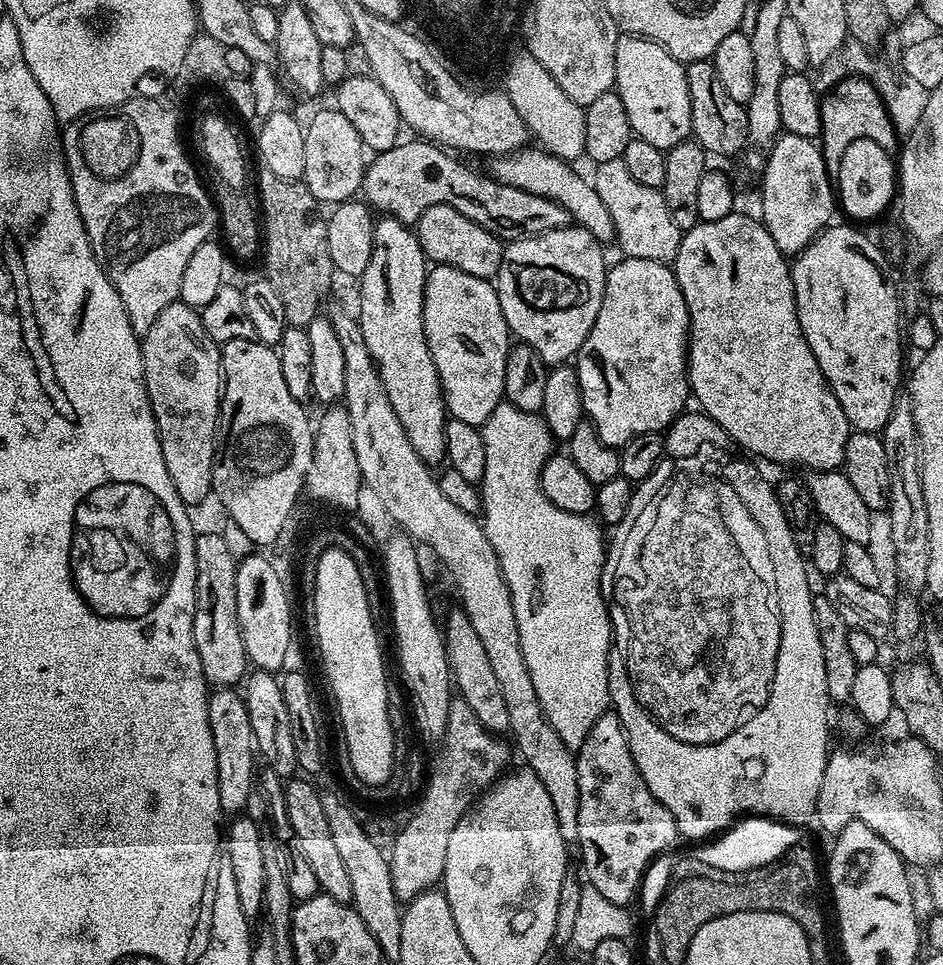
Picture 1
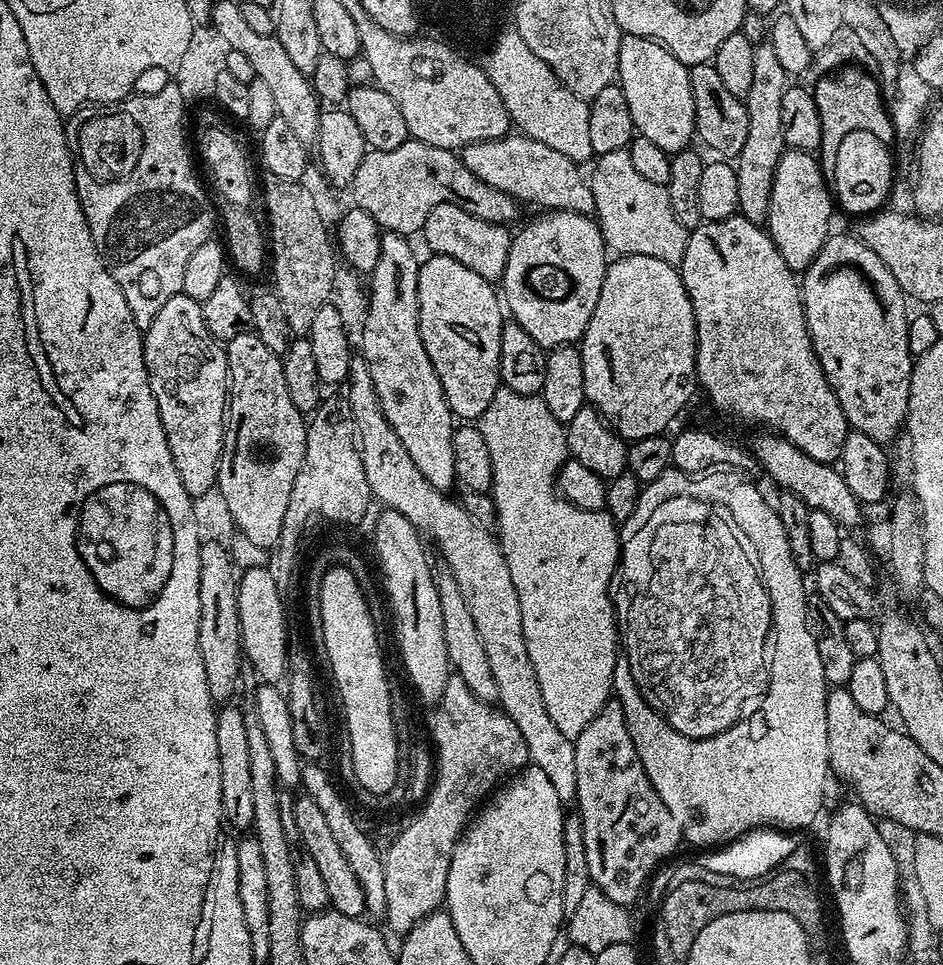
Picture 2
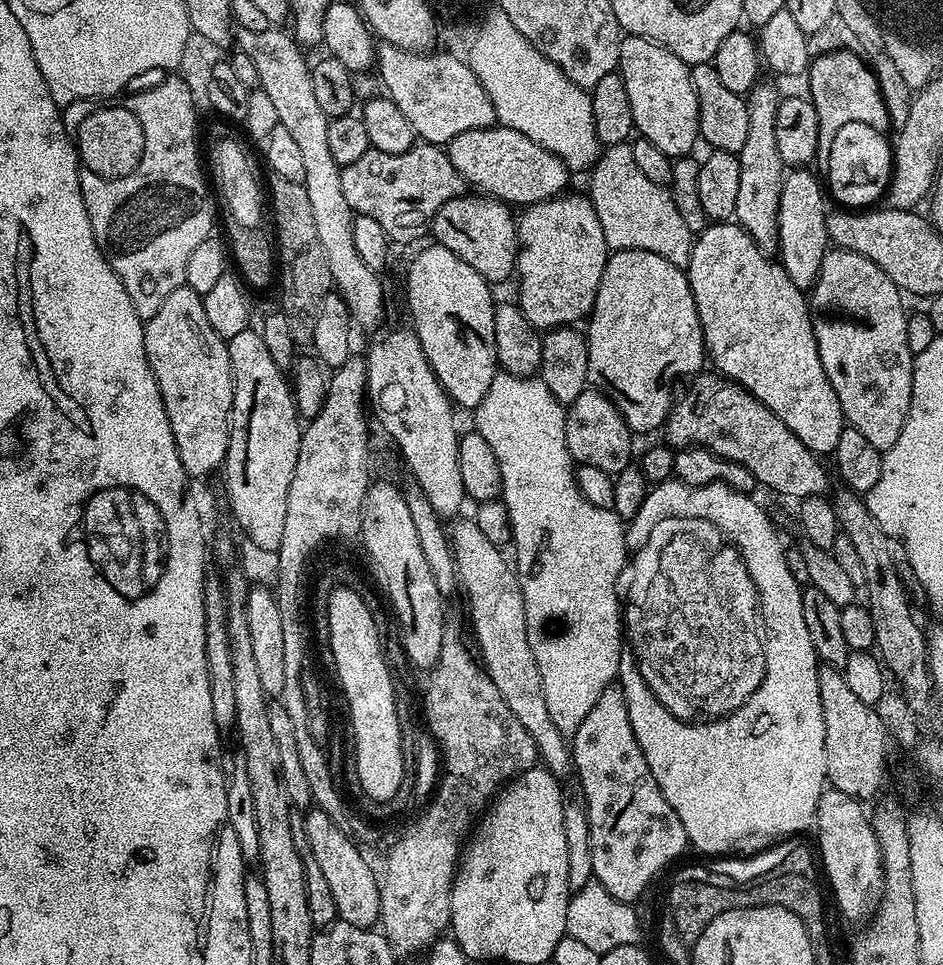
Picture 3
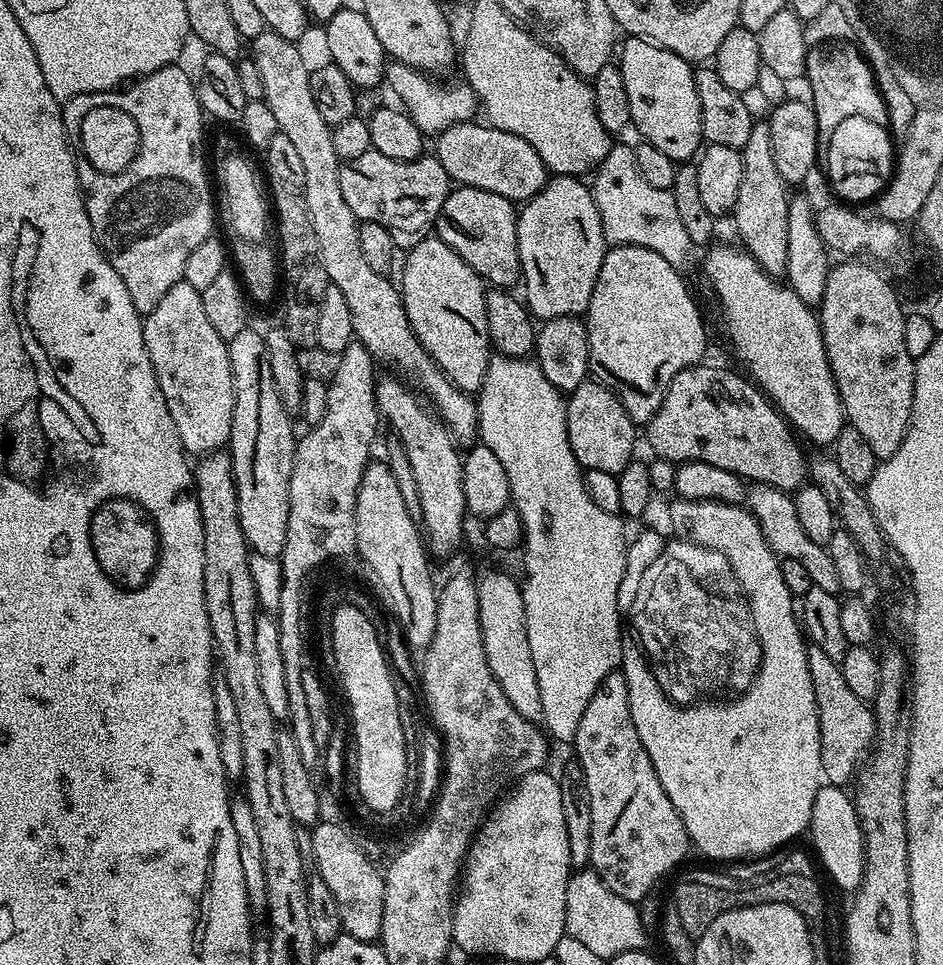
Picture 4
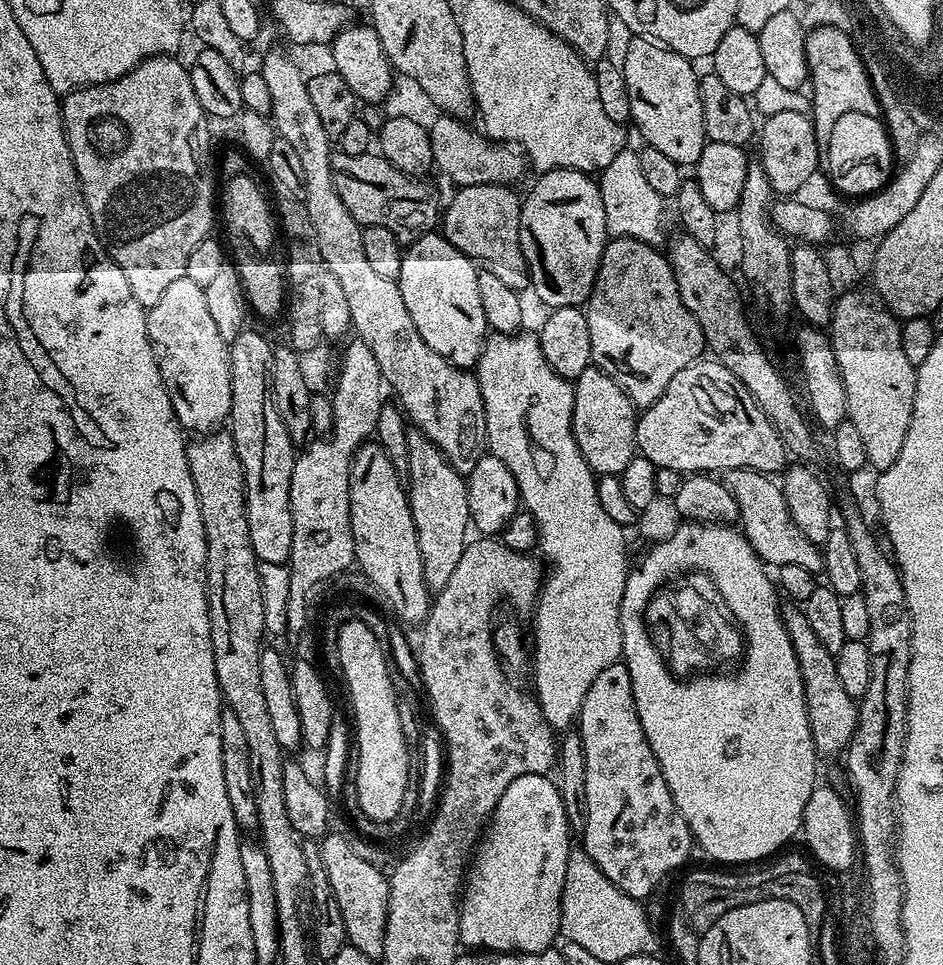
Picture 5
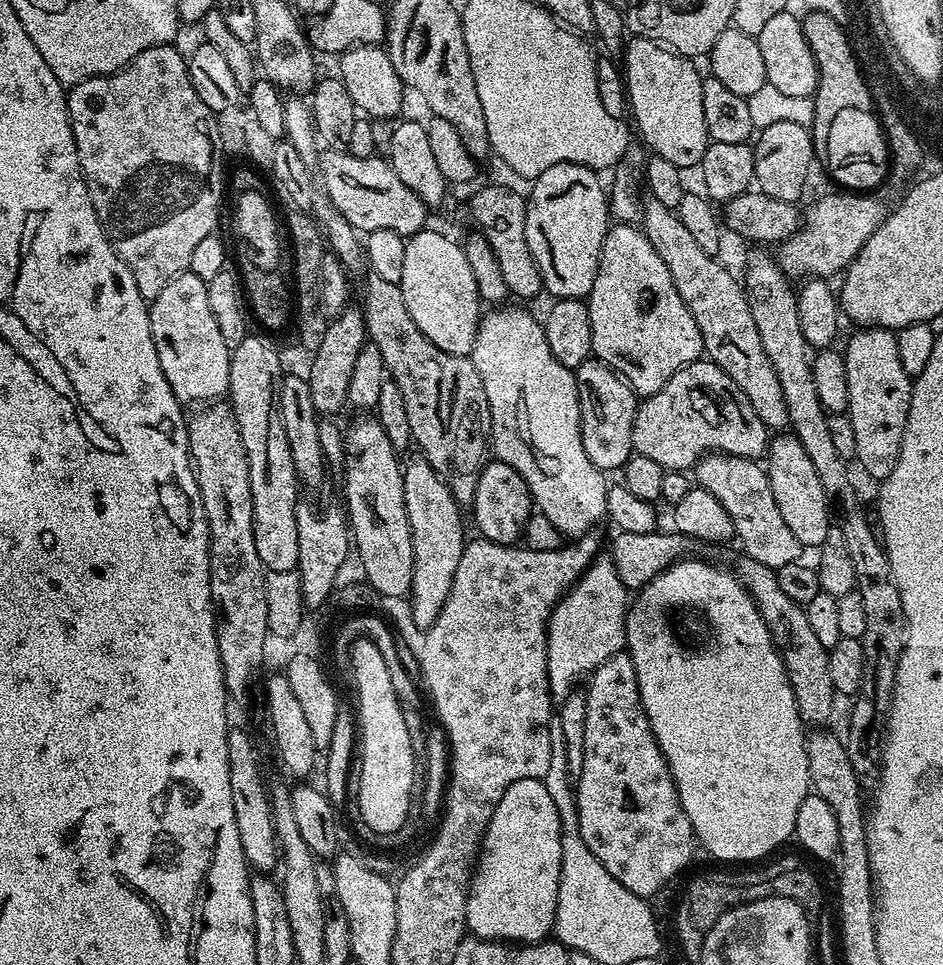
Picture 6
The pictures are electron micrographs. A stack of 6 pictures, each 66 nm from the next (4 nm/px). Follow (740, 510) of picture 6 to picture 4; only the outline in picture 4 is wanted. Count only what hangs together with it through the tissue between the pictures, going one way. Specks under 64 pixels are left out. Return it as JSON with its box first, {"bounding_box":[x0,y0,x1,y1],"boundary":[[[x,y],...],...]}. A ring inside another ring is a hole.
{"bounding_box":[746,484,841,593],"boundary":[[[752,484],[746,492],[746,507],[753,518],[760,523],[762,534],[770,546],[770,550],[785,560],[799,562],[806,574],[810,574],[813,588],[830,590],[834,593],[841,591],[838,573],[834,570],[834,562],[830,558],[827,547],[813,542],[802,530],[802,522],[798,522],[798,510],[795,499],[789,493],[778,490],[769,484]]]}

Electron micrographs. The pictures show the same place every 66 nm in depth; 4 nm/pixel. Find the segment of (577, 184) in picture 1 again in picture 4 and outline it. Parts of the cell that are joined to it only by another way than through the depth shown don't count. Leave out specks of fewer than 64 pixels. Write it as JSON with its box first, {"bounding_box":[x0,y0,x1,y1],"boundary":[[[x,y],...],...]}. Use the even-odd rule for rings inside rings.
{"bounding_box":[434,119,550,202],"boundary":[[[475,119],[458,122],[435,133],[434,155],[453,185],[490,190],[490,194],[502,194],[502,198],[513,202],[526,201],[544,189],[550,179],[548,167],[526,138],[498,130],[487,122],[476,123]]]}

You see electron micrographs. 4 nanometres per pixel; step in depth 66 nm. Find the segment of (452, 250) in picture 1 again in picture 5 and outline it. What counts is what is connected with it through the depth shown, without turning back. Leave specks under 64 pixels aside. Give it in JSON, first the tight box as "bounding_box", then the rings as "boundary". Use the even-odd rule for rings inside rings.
{"bounding_box":[442,184,529,294],"boundary":[[[483,184],[456,188],[456,197],[442,212],[442,234],[450,243],[473,262],[479,262],[510,290],[518,294],[529,287],[528,263],[522,254],[520,241],[521,197],[512,193],[506,184]],[[444,224],[444,228],[443,228]],[[481,260],[481,261],[480,261]],[[484,263],[484,264],[482,264]]]}

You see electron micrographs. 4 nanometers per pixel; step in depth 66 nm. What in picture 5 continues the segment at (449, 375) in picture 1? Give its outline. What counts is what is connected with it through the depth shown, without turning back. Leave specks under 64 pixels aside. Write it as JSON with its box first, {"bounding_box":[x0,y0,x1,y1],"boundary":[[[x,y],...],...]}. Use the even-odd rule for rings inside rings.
{"bounding_box":[398,234,490,369],"boundary":[[[429,234],[404,248],[398,283],[402,290],[402,302],[406,302],[406,310],[410,310],[410,318],[414,318],[418,334],[422,334],[422,342],[426,342],[434,354],[442,354],[446,362],[459,368],[475,369],[484,349],[484,341],[490,335],[486,313],[482,310],[482,298],[478,295],[477,265],[462,255],[443,234]]]}

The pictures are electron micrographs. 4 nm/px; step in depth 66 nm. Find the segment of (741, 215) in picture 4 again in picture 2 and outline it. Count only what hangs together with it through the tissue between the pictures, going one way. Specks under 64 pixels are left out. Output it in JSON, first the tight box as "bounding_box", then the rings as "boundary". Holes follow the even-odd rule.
{"bounding_box":[734,42,790,225],"boundary":[[[767,42],[757,43],[754,47],[754,75],[750,82],[750,90],[744,95],[743,102],[746,106],[746,122],[748,122],[748,130],[746,130],[746,143],[742,145],[740,155],[735,157],[734,167],[738,174],[738,202],[740,203],[739,215],[746,217],[748,220],[752,220],[758,225],[763,225],[768,219],[768,199],[770,198],[770,190],[774,186],[774,174],[776,173],[776,167],[778,162],[782,158],[782,154],[786,150],[784,142],[784,135],[782,134],[782,94],[786,94],[786,90],[790,87],[790,77],[786,70],[782,70],[782,65],[778,63],[778,57],[774,54],[774,46]]]}

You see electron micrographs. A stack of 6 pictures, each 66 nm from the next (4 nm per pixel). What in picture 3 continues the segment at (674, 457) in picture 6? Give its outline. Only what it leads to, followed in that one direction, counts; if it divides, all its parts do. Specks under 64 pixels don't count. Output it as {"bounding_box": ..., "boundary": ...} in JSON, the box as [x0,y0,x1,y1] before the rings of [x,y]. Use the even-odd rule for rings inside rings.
{"bounding_box":[662,374,829,502],"boundary":[[[700,374],[691,381],[692,384],[684,393],[675,397],[672,409],[668,411],[668,419],[662,429],[667,443],[673,449],[703,446],[714,454],[726,458],[730,462],[744,464],[746,470],[754,474],[757,485],[769,488],[780,496],[789,496],[793,502],[804,500],[808,496],[824,496],[829,491],[828,472],[820,465],[821,457],[812,452],[796,437],[786,425],[777,418],[762,402],[755,400],[741,384],[726,380],[719,374],[704,376]]]}

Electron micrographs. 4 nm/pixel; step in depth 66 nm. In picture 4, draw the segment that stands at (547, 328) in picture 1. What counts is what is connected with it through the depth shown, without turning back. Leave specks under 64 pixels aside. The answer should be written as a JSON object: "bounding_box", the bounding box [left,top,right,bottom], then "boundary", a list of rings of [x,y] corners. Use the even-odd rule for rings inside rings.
{"bounding_box":[516,175,606,322],"boundary":[[[553,175],[544,189],[523,201],[516,217],[518,230],[518,254],[520,255],[520,271],[523,299],[526,307],[537,321],[545,322],[563,316],[579,317],[587,313],[588,303],[594,294],[594,282],[598,282],[598,270],[602,270],[602,262],[606,251],[599,208],[591,187],[579,176]]]}

